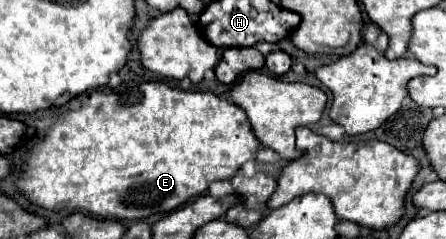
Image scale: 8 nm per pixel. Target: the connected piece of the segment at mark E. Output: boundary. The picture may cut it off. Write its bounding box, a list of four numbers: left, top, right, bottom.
[16,83,260,221]

